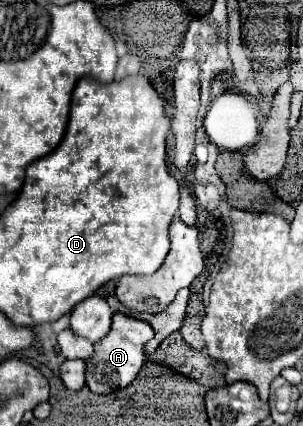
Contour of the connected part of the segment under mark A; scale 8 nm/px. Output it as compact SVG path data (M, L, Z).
M114 313L110 333L100 343L94 345L94 357L86 361L86 385L94 393L108 393L108 391L128 387L128 383L136 379L140 367L146 361L144 345L146 341L152 339L152 335L154 331L146 321L138 321L122 313Z

